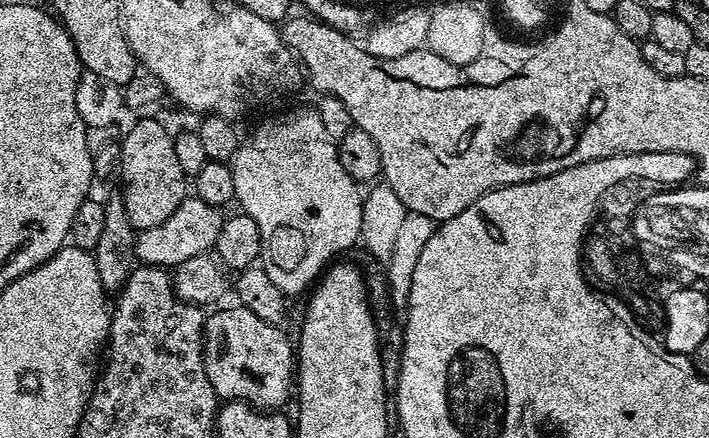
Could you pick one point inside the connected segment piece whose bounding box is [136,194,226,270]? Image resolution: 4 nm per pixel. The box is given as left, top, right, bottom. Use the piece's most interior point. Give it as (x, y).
(193, 229)

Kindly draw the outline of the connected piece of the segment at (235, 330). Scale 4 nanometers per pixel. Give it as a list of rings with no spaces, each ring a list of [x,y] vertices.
[[[239,306],[221,307],[204,321],[204,365],[206,378],[210,378],[210,386],[214,386],[217,397],[221,401],[242,400],[261,410],[280,410],[287,402],[288,395],[294,392],[294,344],[288,341],[283,327],[262,322],[250,310]]]

